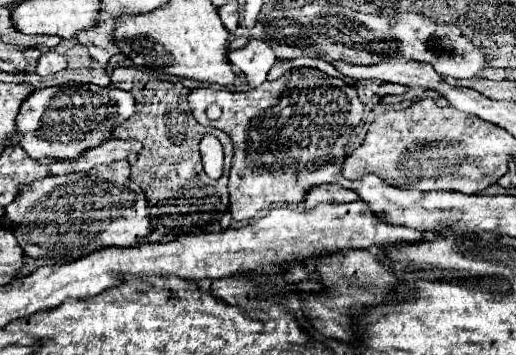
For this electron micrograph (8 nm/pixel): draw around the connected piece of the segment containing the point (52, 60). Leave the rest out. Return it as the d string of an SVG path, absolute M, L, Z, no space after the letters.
M50 50L50 52L46 52L46 54L38 60L38 68L36 68L36 72L42 74L42 76L48 76L48 74L56 74L56 72L64 70L66 66L68 66L66 56L58 54L56 50Z

